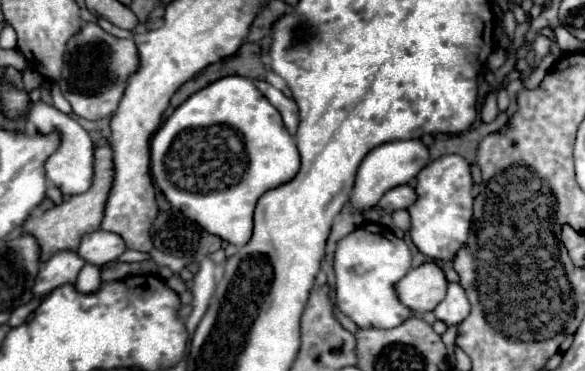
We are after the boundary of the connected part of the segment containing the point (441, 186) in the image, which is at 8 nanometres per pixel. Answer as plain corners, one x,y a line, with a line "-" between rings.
456,154
442,156
430,162
418,176
416,176
416,192
418,200
408,208
412,226
410,236
412,242
418,246
422,254
430,260
450,260
466,244
466,236
472,224
472,176
470,164

